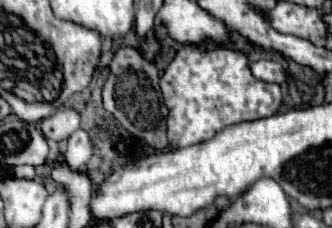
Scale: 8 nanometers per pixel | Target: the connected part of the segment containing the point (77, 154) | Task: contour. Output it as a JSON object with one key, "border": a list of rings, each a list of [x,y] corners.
{"border":[[[78,129],[76,133],[70,135],[68,139],[68,147],[66,147],[66,165],[70,169],[76,169],[76,171],[84,171],[86,163],[90,161],[90,155],[92,155],[92,143],[90,143],[90,137],[86,131]]]}

